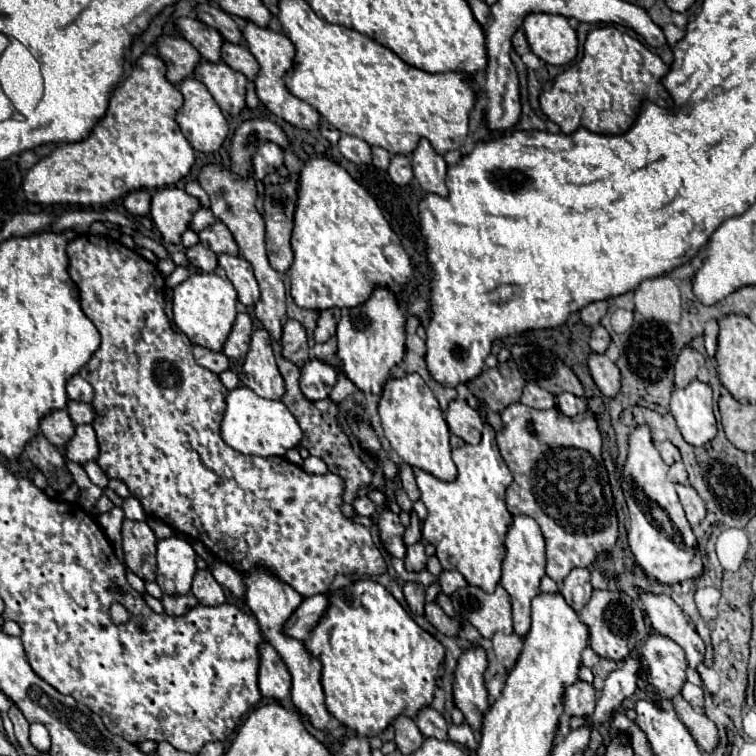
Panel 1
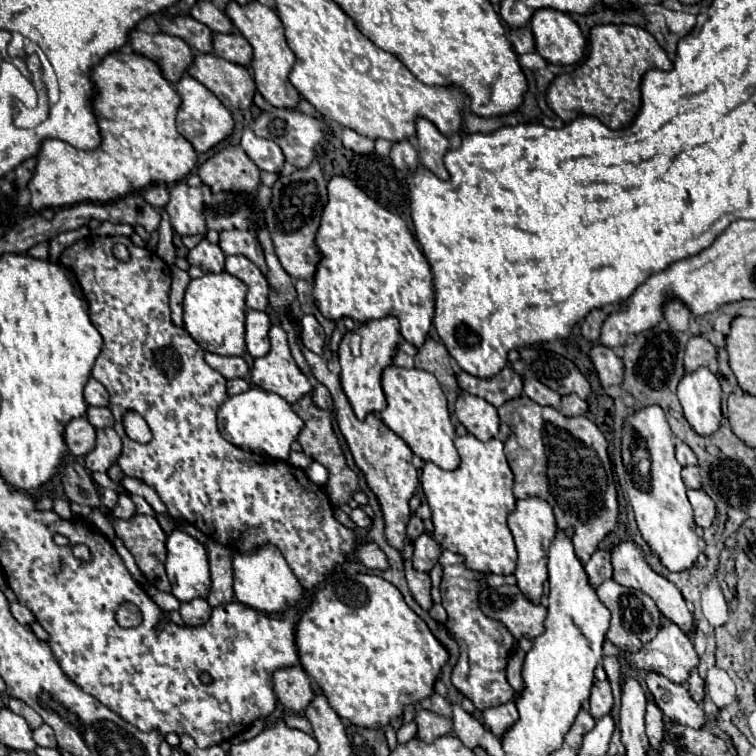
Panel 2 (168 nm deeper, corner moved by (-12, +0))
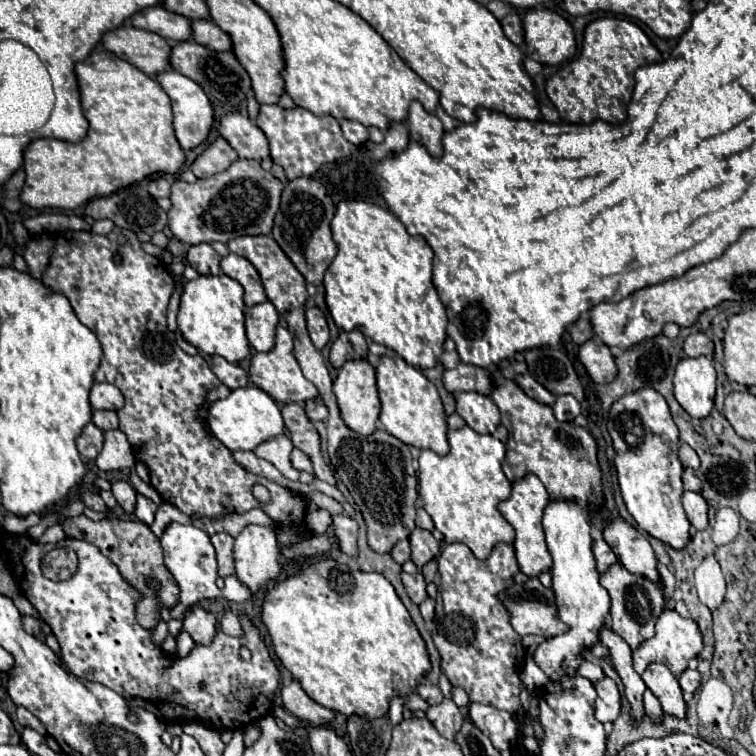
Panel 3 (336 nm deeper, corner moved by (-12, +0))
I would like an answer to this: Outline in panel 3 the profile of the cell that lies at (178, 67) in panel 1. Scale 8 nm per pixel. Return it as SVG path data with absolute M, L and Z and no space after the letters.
M118 27L102 37L102 45L110 53L130 61L150 77L156 77L170 67L172 45L152 31L136 27Z

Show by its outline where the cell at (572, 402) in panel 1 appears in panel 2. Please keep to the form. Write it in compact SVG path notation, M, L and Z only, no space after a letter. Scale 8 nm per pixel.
M564 395L562 397L562 405L560 405L560 413L566 417L576 417L576 415L584 415L588 411L586 401L582 401L580 397L572 395Z

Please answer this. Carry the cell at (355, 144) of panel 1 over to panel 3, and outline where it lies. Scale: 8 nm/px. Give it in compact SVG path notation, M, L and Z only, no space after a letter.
M340 119L340 127L344 137L352 143L352 145L364 145L368 141L368 129L358 123L358 121L348 121L348 119Z

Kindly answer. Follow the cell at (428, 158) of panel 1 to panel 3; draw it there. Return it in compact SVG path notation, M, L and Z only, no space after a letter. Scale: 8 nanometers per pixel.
M412 101L408 111L408 129L410 139L418 145L424 145L432 157L442 157L442 137L444 129L436 115L424 111L424 107L418 101Z

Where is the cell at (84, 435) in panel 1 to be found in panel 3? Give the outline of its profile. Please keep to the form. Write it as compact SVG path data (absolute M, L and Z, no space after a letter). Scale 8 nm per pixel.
M120 429L104 431L104 449L96 457L96 467L100 471L120 471L134 467L134 453Z

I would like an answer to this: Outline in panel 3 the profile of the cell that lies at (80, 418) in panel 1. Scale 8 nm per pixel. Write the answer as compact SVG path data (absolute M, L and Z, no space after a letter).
M94 411L94 413L92 413L92 423L94 423L98 429L102 429L102 431L118 429L116 411Z

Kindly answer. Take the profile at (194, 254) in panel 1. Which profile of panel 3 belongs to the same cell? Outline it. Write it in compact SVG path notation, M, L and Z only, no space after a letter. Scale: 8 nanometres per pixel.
M210 243L192 245L186 253L188 265L192 265L200 275L218 275L220 273L220 255L212 249Z

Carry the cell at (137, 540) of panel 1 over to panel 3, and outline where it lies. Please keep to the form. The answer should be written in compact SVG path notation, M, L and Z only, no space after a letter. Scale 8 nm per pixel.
M78 515L68 517L62 523L62 527L66 531L66 537L84 539L96 545L112 563L116 563L122 577L128 579L142 593L142 601L136 607L136 619L142 627L154 629L158 623L158 607L170 609L178 601L178 585L162 561L160 539L142 521L122 521L122 519L90 521L86 515Z

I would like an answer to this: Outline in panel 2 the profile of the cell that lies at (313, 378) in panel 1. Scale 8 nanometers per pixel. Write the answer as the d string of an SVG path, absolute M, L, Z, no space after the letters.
M316 385L314 391L312 391L312 401L318 409L324 409L324 411L332 411L332 397L328 393L328 389L324 389L324 385Z

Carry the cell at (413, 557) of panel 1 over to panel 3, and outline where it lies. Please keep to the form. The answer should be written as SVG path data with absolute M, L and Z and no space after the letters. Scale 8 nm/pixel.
M418 527L410 533L410 549L412 549L412 561L418 569L422 569L428 561L440 555L440 543L432 537L430 531Z

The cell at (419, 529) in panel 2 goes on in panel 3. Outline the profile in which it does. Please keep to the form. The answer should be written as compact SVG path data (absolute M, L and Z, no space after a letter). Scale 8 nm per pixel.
M408 539L398 541L390 553L392 553L392 557L394 557L398 563L408 561L408 559L410 559L410 541L408 541Z

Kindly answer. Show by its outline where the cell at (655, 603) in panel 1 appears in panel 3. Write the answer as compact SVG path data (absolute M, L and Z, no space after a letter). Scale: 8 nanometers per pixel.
M616 519L612 525L604 529L604 541L612 547L612 551L618 557L618 563L624 565L632 575L640 575L650 579L654 585L660 585L660 575L658 575L658 561L656 555L648 543L648 539L628 525L624 519Z

